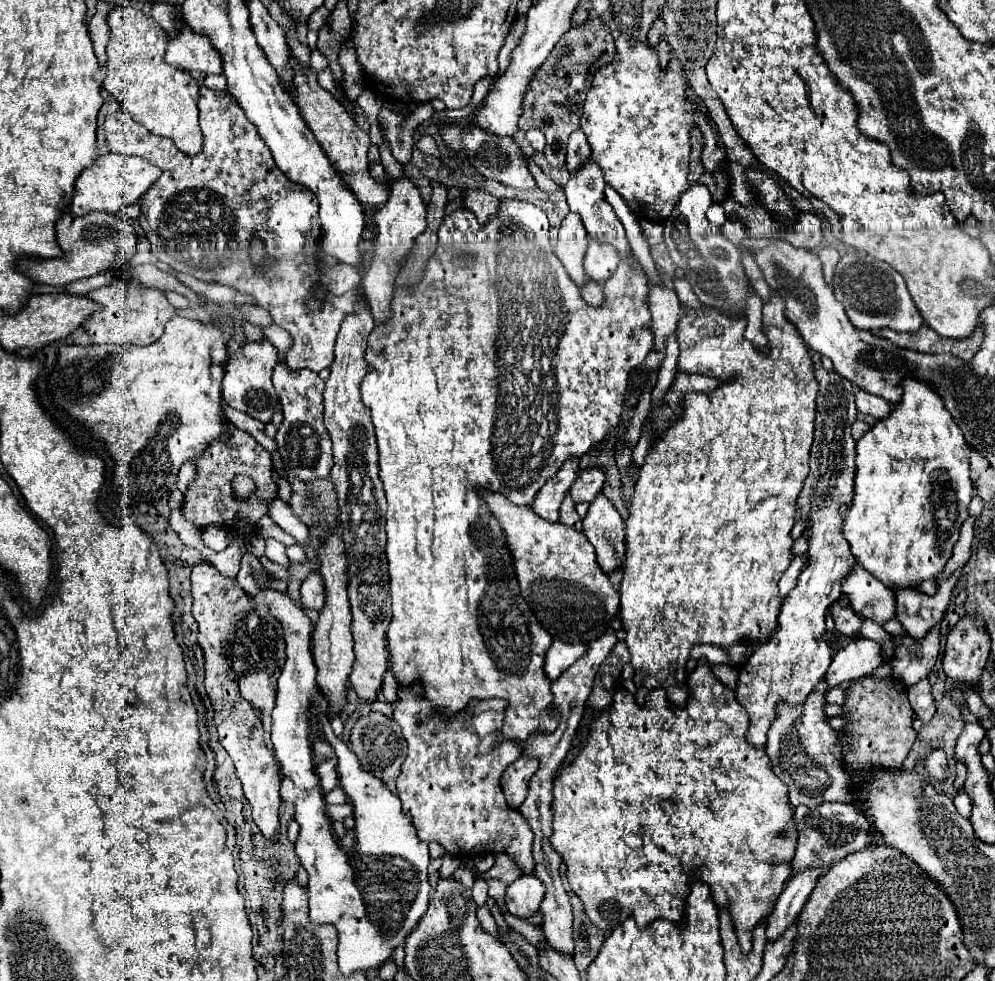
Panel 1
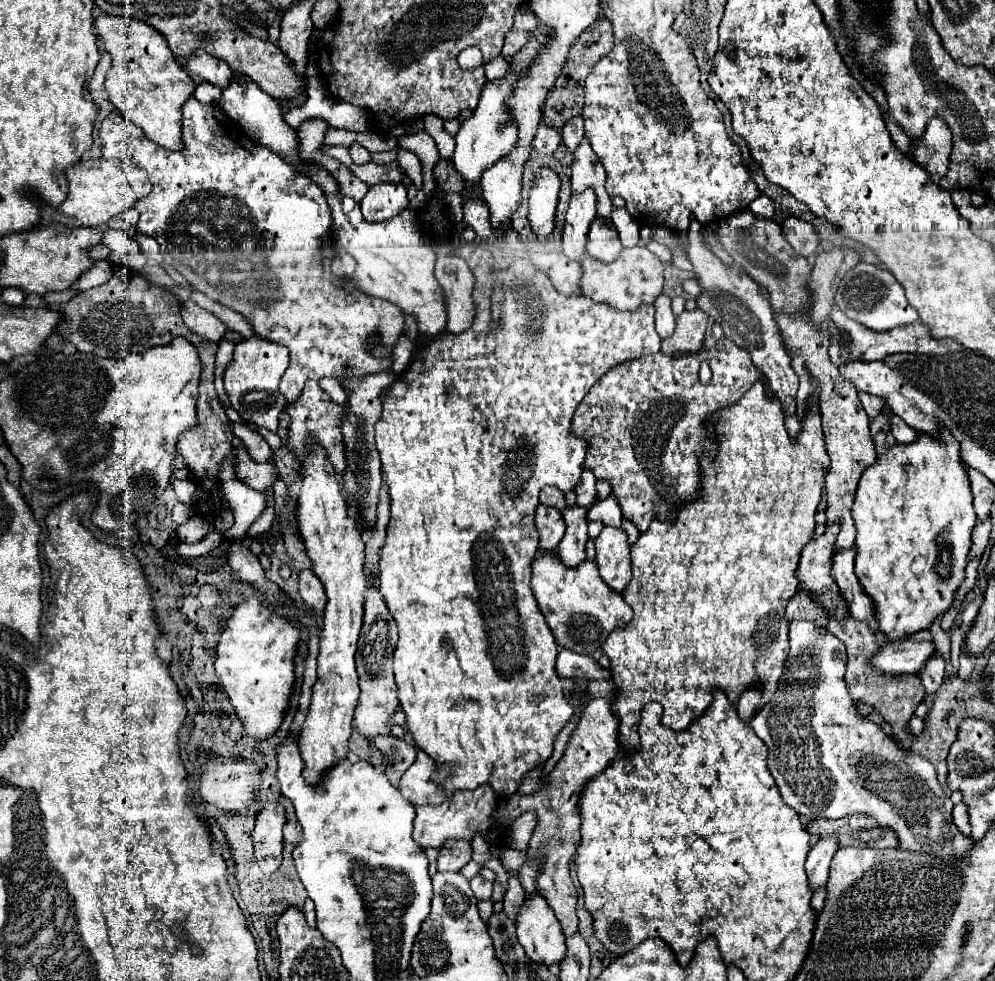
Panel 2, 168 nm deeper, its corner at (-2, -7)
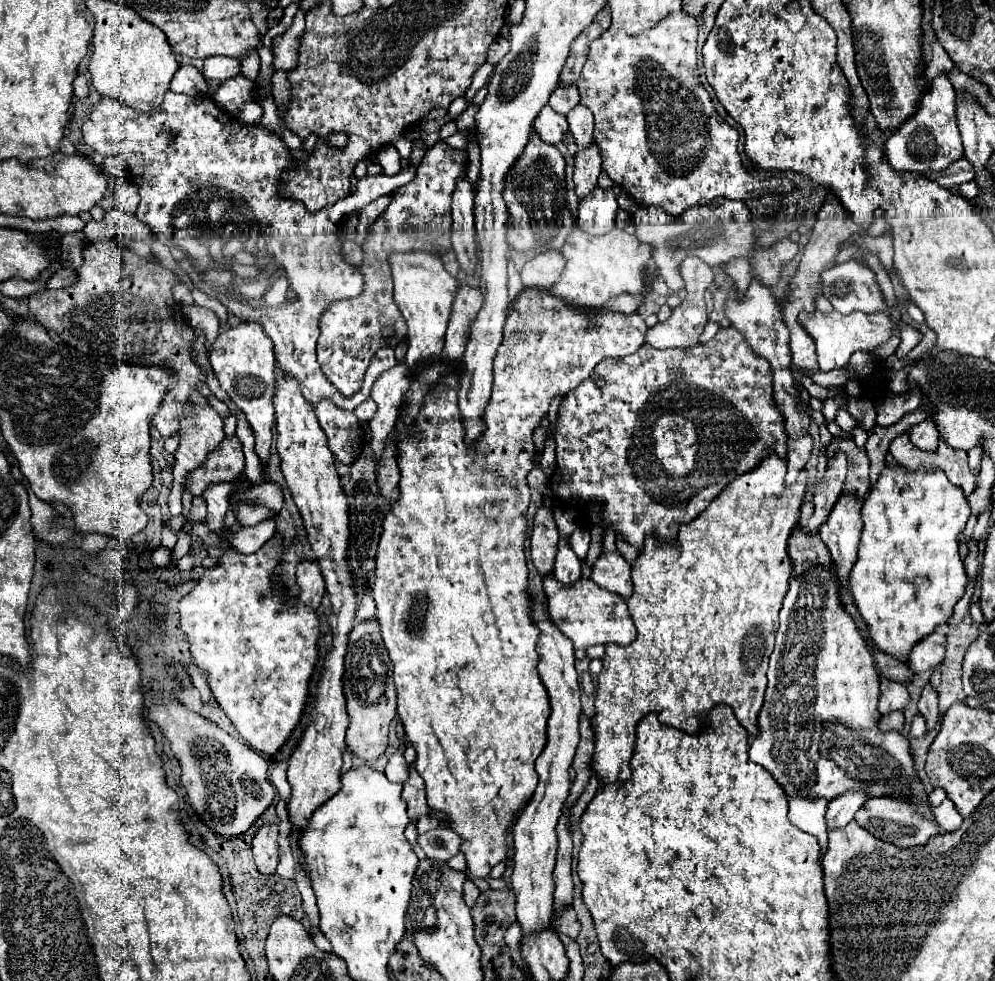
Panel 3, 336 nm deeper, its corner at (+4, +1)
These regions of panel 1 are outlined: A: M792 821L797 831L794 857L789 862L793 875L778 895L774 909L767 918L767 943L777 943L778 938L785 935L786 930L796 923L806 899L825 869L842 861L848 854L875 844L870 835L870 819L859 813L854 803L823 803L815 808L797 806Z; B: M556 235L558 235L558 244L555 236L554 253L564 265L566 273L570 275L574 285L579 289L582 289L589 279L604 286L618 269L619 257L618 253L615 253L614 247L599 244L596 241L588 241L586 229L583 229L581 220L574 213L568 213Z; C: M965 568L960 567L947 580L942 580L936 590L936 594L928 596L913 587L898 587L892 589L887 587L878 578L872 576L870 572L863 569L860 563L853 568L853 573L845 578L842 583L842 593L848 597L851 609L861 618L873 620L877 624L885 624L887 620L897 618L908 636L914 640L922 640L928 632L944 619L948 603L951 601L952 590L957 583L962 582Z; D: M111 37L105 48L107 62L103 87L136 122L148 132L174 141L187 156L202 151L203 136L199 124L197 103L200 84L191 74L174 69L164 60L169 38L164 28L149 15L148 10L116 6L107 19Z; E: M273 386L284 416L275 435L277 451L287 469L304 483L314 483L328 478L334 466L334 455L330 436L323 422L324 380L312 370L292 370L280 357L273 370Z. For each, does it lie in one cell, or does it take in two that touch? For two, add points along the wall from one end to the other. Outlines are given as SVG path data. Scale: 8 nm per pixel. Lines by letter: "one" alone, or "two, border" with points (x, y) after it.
A: two, border (822, 871), (819, 868), (808, 868), (793, 874)
B: two, border (589, 241), (583, 257), (583, 270), (588, 279)
C: two, border (895, 589), (896, 603), (896, 617)
D: one
E: one

